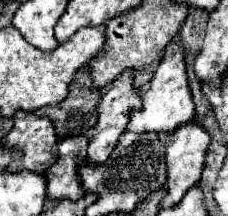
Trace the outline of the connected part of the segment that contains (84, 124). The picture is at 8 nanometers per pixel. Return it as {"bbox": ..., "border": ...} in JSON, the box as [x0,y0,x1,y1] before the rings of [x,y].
{"bbox":[35,65,101,137],"border":[[[85,65],[77,71],[75,79],[71,81],[67,99],[51,107],[41,107],[35,111],[35,115],[51,119],[59,137],[87,133],[87,129],[95,125],[99,93],[101,89],[95,89],[91,85],[91,67]]]}

